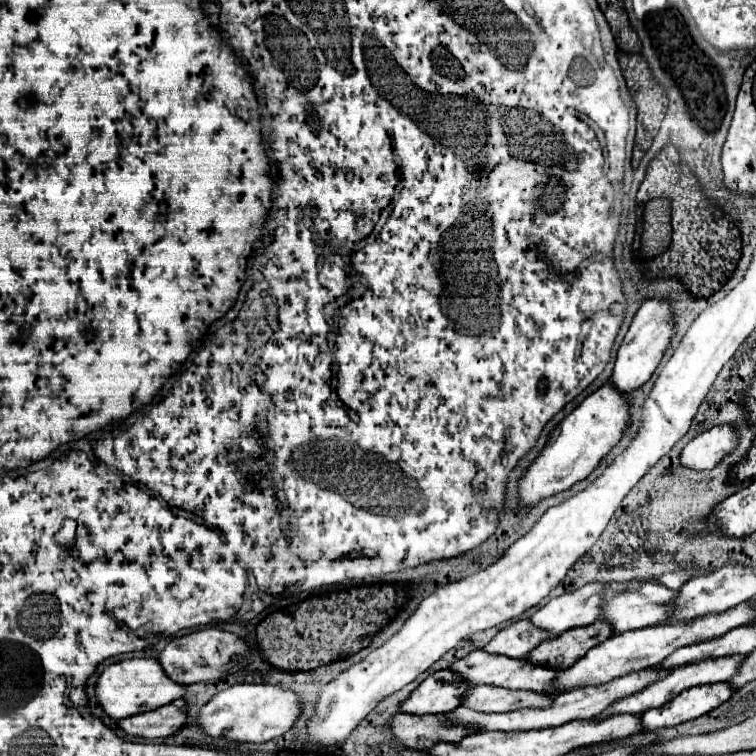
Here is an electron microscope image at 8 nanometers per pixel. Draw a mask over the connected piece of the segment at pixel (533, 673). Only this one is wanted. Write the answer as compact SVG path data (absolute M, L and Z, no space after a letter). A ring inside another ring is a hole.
M475 650L469 652L467 656L455 660L449 668L453 674L457 674L465 684L489 684L489 686L501 686L501 688L511 688L511 690L537 690L537 686L545 686L557 670L545 668L545 666L533 666L527 660L515 660L509 656L499 656L499 654L489 654L485 650Z

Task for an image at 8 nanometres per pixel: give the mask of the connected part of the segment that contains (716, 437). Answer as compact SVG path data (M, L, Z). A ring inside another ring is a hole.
M717 426L707 432L697 434L689 444L685 444L679 460L685 468L709 470L721 462L737 446L737 436L731 426Z

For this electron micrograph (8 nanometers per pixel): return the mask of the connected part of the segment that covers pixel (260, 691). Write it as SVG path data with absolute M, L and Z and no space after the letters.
M235 684L217 692L201 706L197 728L213 738L227 738L233 742L267 742L285 734L297 720L301 700L291 690L261 684Z

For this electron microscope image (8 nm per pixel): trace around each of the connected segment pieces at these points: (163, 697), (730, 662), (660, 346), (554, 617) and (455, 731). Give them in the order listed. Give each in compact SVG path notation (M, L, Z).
M127 658L119 660L115 664L109 664L97 684L95 684L95 698L99 706L105 710L105 714L113 720L121 720L139 712L149 712L153 708L165 706L185 694L185 688L177 682L173 682L163 670L161 664L155 658Z
M717 658L717 662L697 662L697 664L689 664L689 666L681 666L677 670L673 670L669 676L649 684L647 688L643 688L637 694L625 696L617 702L613 702L611 706L607 706L601 714L597 714L593 720L605 720L617 714L631 714L631 716L639 716L645 710L651 708L659 708L663 704L667 704L669 700L673 700L675 696L679 696L683 690L693 688L693 686L701 686L701 684L717 684L717 682L725 682L725 678L729 678L729 674L733 674L733 670L737 670L737 662L741 662L741 658Z
M647 300L643 302L643 306L637 310L629 332L625 334L619 350L617 350L617 362L611 374L611 384L623 392L629 394L631 390L637 390L639 386L643 386L651 374L655 372L669 340L673 338L673 316L671 316L671 306L665 300Z
M587 584L581 590L561 594L537 610L529 620L551 638L579 626L589 626L599 618L601 584Z
M397 712L389 720L389 728L405 748L425 750L433 746L433 742L459 742L463 736L471 734L473 730L465 730L463 726L447 726L443 716L411 716Z

